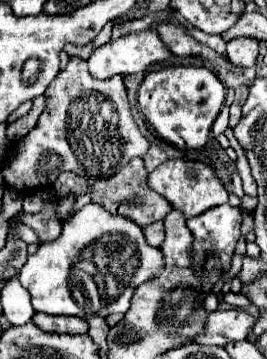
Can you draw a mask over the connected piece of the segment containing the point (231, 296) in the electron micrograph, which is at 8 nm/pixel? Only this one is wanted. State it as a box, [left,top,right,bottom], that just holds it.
[223,291,251,309]

